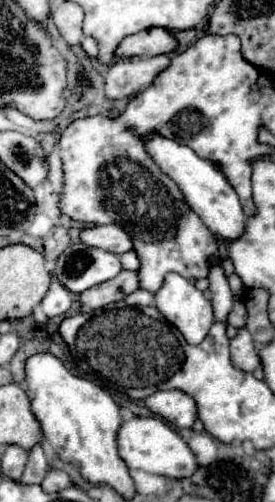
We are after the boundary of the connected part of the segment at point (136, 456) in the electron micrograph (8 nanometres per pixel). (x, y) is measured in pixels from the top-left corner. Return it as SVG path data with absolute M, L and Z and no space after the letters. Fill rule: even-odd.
M149 416L149 418L133 418L121 424L119 428L119 456L127 462L129 468L143 470L149 474L161 474L167 478L189 478L199 468L195 454L185 444L185 440L163 420Z

